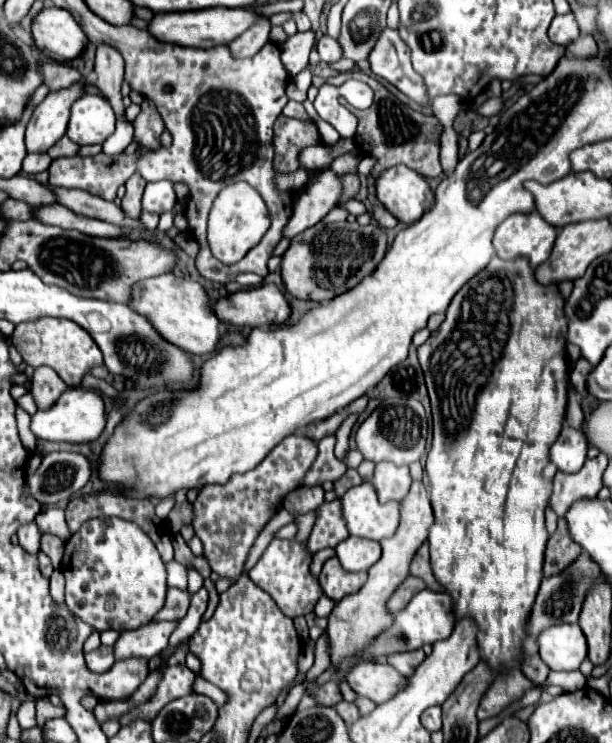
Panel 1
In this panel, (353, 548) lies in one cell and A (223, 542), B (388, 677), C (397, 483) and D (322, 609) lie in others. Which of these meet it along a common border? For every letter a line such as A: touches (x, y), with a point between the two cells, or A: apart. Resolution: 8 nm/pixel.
A: apart
B: apart
C: apart
D: apart

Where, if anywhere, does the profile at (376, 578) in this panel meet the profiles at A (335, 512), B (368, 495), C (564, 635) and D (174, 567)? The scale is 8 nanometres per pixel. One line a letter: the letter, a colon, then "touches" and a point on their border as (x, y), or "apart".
A: apart
B: touches (398, 524)
C: apart
D: apart

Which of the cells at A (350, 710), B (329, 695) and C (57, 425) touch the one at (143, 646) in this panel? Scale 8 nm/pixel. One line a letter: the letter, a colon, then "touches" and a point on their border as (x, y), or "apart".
A: apart
B: apart
C: apart

